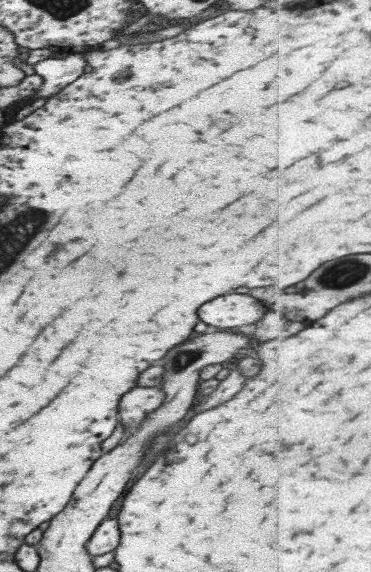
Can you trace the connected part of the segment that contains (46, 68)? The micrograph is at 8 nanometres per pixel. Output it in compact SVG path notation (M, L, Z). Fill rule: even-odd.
M68 53L62 58L48 58L33 64L34 74L43 79L39 90L31 100L48 97L72 83L79 75L84 73L87 61L81 53Z

